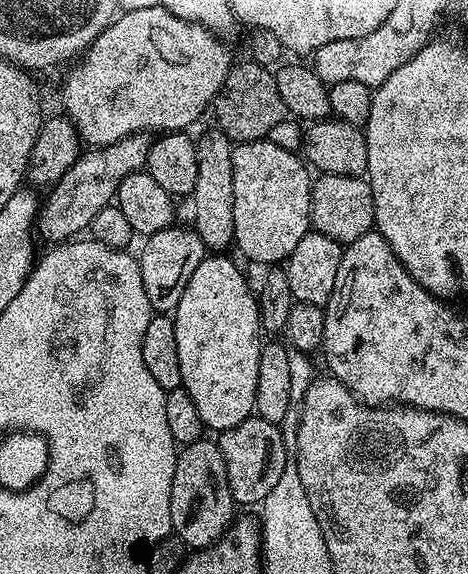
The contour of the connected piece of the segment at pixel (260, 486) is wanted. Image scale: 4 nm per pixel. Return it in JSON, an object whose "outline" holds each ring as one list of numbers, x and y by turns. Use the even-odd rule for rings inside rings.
{"outline":[[252,415,231,429,221,430,217,438,224,455,224,467,228,471,228,487,239,506,261,506,262,500,276,487,288,460,281,428,275,422]]}

